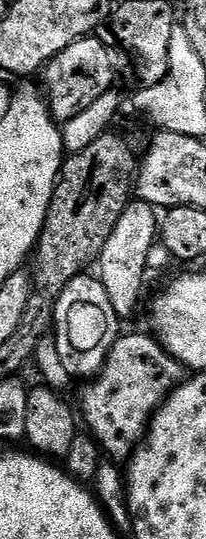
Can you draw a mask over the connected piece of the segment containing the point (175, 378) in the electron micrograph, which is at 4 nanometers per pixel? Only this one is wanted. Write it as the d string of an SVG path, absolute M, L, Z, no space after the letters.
M121 334L120 338L114 341L108 360L104 362L104 368L85 386L88 388L80 395L79 410L82 412L83 422L84 419L88 422L87 430L99 444L99 450L105 456L113 455L113 457L108 456L113 460L131 459L132 452L143 443L144 436L148 433L148 425L152 422L152 416L156 414L156 410L164 404L168 394L186 378L186 368L160 344L159 339L151 334L148 335Z

